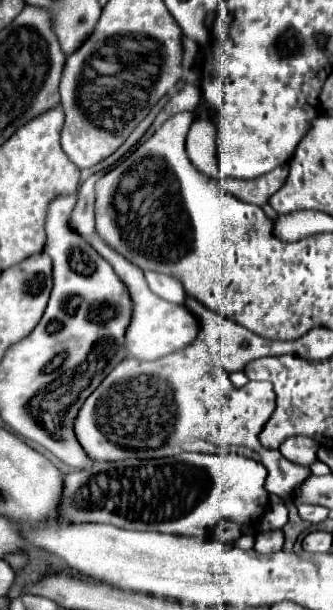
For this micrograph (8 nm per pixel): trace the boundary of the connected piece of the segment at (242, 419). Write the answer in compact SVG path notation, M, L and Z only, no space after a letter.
M195 339L193 345L155 361L123 359L83 403L75 421L75 435L93 461L171 457L187 451L193 439L203 439L263 463L267 469L265 489L287 503L295 499L299 485L311 471L287 461L279 451L259 445L257 433L273 409L271 383L251 381L241 389L233 387L229 375L211 363L207 345Z

